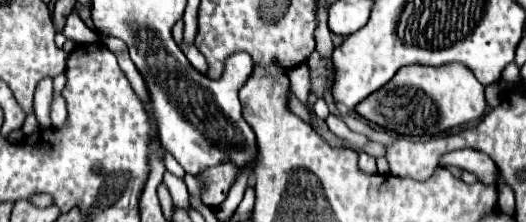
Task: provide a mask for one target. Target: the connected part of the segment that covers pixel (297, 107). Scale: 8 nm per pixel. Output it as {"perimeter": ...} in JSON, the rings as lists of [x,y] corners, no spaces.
{"perimeter":[[[292,92],[289,94],[289,107],[291,107],[291,111],[293,111],[293,113],[312,126],[312,119],[309,111]]]}

